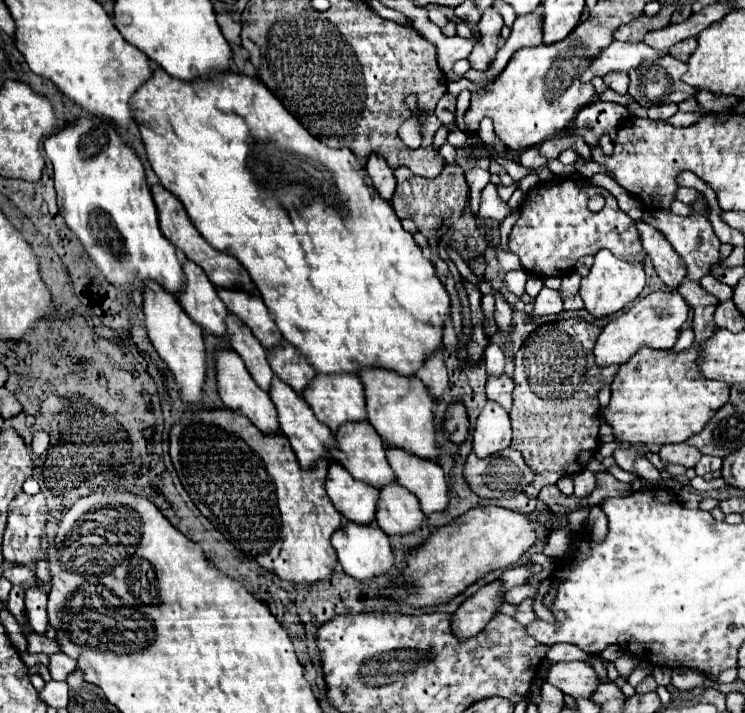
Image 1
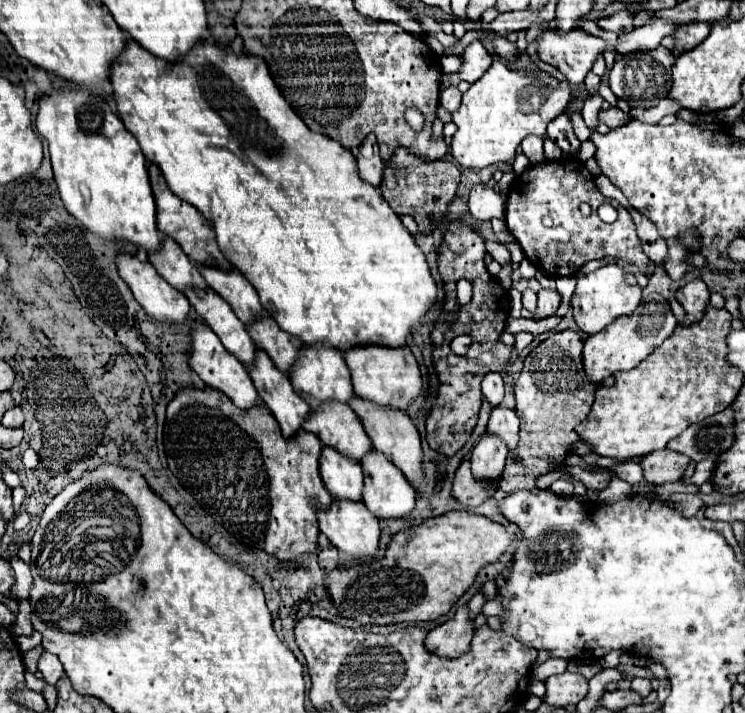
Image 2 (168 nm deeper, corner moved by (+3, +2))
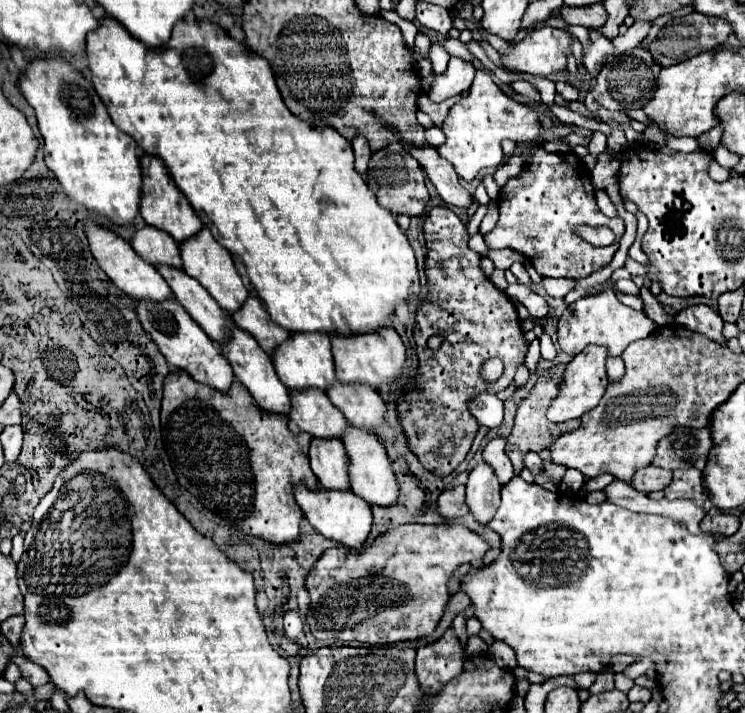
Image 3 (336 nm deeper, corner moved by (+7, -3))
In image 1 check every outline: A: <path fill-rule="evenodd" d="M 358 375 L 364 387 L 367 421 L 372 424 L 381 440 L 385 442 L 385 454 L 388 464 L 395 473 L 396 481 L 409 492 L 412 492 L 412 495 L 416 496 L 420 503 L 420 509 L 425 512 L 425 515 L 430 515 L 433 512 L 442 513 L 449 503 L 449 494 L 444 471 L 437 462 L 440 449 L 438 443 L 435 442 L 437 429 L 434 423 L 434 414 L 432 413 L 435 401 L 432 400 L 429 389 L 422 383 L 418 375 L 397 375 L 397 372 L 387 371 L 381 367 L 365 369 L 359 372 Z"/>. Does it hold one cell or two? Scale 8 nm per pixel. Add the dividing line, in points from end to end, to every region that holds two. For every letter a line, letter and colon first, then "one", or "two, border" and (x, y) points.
A: two, border (385, 445), (397, 446), (421, 458), (436, 461)

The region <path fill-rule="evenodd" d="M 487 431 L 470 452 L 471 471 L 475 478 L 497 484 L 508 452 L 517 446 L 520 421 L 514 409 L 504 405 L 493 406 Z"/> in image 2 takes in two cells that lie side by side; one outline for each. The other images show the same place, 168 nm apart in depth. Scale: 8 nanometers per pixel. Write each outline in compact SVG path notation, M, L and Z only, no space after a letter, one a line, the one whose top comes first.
M498 405L491 408L490 414L487 431L499 435L507 444L509 450L516 447L519 438L520 421L515 410L504 405Z
M486 431L480 437L479 442L470 452L471 471L475 478L497 484L510 450L497 434Z

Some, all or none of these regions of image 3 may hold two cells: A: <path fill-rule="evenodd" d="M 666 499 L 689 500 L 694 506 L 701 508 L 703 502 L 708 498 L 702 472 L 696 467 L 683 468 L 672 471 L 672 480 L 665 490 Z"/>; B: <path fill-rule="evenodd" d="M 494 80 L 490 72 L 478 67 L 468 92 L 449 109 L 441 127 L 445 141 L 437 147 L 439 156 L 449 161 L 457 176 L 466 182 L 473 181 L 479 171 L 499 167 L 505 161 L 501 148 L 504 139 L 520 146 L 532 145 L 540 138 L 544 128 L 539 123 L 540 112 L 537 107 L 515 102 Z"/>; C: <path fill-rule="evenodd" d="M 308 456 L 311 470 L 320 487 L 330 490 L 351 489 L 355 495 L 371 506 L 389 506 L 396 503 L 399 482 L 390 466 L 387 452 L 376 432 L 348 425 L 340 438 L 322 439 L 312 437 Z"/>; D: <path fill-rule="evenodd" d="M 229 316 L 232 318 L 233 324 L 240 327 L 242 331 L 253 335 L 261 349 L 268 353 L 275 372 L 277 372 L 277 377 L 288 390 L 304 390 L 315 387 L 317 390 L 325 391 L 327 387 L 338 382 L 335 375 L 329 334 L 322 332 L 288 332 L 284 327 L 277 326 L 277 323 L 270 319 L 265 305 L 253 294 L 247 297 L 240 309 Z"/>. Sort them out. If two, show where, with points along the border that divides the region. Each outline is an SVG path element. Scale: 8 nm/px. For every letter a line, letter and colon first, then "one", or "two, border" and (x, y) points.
A: one
B: one
C: two, border (340, 438), (339, 440), (344, 446), (347, 458), (346, 469), (350, 487)
D: two, border (289, 332), (287, 339), (278, 345), (270, 355)

